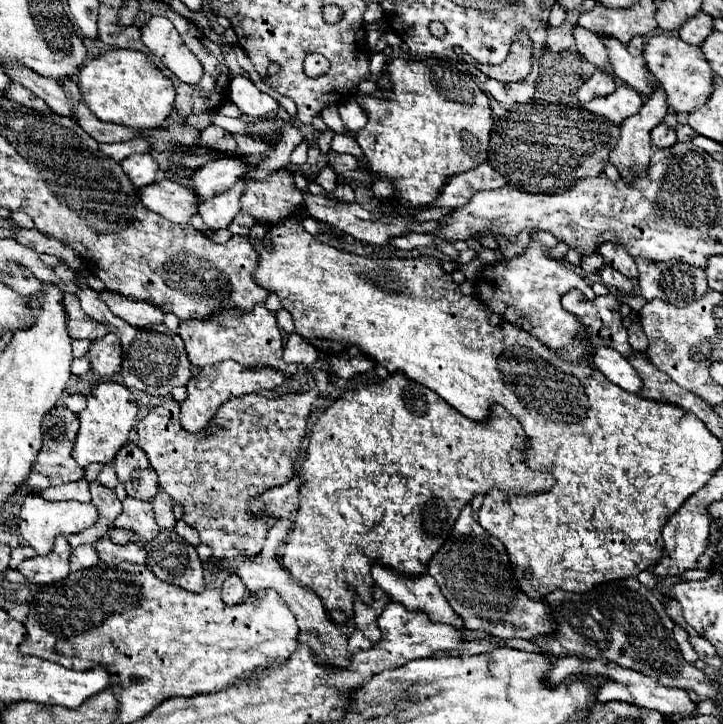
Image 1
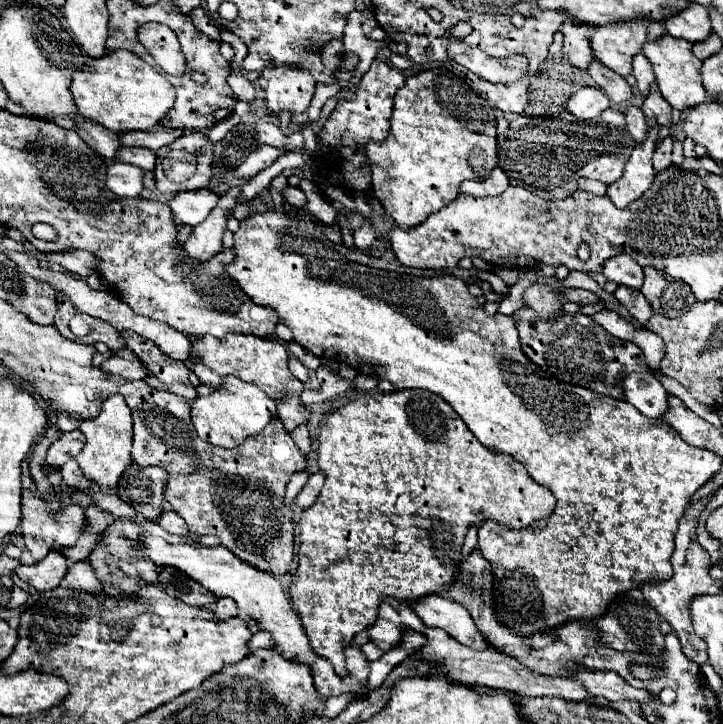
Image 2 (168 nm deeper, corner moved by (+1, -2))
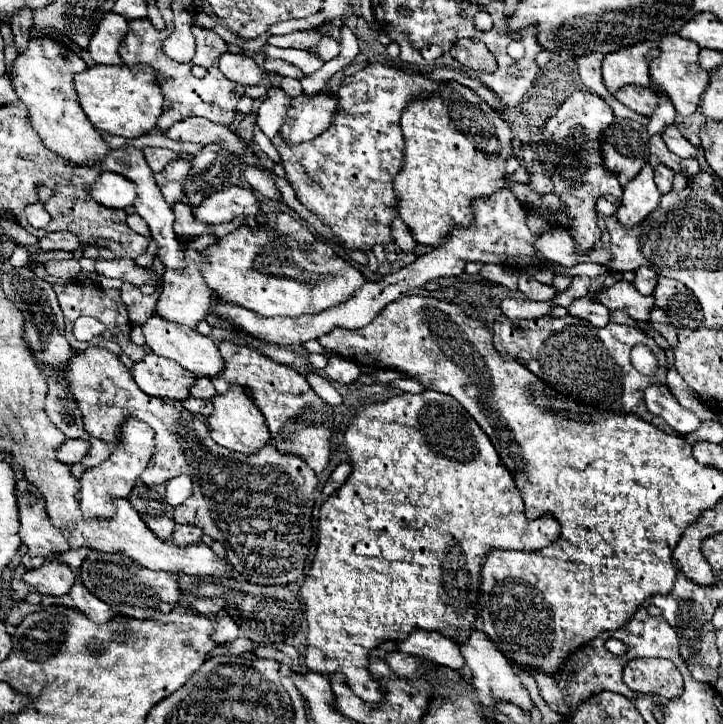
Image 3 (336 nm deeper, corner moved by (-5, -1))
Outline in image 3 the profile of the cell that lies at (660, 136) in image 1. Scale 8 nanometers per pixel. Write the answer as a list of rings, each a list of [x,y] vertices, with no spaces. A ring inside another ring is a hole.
[[[656,166],[654,170],[654,182],[658,186],[658,192],[660,194],[666,194],[672,190],[672,178],[674,178],[674,172],[668,168],[668,166]]]

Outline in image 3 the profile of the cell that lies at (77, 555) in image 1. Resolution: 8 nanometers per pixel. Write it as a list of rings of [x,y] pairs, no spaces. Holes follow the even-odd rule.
[[[76,582],[68,594],[74,602],[74,608],[80,610],[82,614],[86,614],[90,620],[94,622],[110,622],[116,614],[112,612],[112,608],[104,602],[100,602],[96,596],[92,596],[84,586],[82,582]]]

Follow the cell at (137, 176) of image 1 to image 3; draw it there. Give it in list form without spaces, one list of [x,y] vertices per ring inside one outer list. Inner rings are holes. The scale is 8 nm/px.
[[[102,172],[94,186],[88,188],[88,194],[94,202],[106,208],[126,208],[134,204],[134,186],[112,172]]]

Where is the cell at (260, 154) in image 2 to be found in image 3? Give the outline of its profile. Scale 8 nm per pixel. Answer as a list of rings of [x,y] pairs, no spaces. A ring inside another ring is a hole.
[[[318,92],[312,98],[300,94],[292,98],[280,134],[286,142],[308,142],[320,136],[334,122],[338,110],[340,104],[336,92]]]

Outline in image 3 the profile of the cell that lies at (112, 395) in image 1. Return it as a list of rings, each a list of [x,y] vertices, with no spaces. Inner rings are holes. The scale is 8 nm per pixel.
[[[128,420],[122,426],[122,438],[114,444],[112,456],[98,464],[92,470],[86,470],[84,478],[80,480],[80,508],[84,518],[114,518],[116,510],[112,500],[114,498],[128,498],[132,488],[136,486],[142,470],[148,466],[154,454],[154,430],[140,420]]]

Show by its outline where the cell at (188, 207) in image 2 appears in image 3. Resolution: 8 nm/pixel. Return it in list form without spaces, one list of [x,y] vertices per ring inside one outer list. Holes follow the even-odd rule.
[[[230,186],[218,194],[212,194],[198,210],[194,218],[208,224],[224,224],[234,218],[248,218],[260,214],[260,200],[256,194],[242,186]]]

